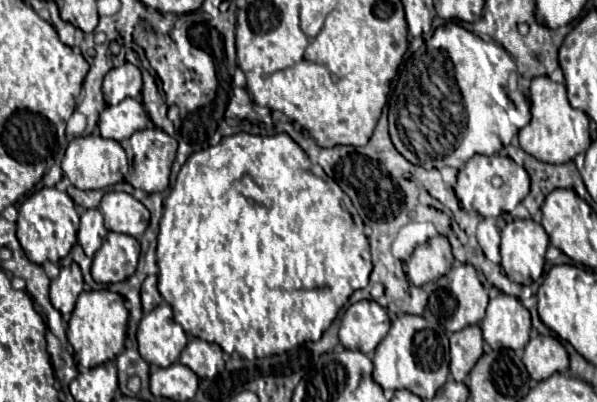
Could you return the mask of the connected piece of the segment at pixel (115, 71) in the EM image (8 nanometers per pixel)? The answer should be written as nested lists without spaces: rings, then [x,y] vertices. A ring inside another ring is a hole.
[[[126,62],[120,68],[112,68],[104,76],[102,92],[106,104],[118,104],[124,98],[140,98],[140,90],[142,90],[142,74],[130,62]]]

